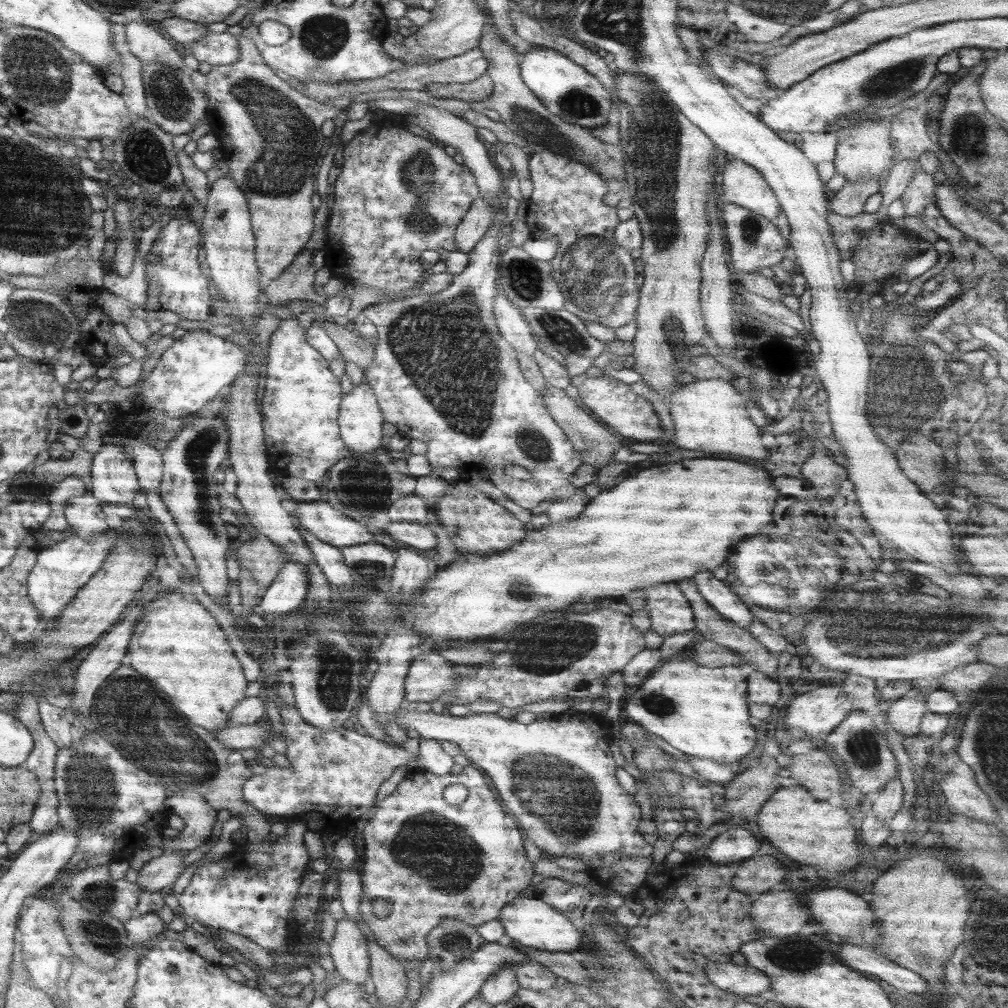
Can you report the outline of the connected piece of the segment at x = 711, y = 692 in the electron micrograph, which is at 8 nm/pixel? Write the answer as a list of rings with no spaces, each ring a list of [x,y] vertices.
[[[678,654],[655,669],[647,676],[639,688],[625,701],[623,720],[636,723],[646,732],[656,734],[670,746],[686,756],[702,757],[720,764],[731,765],[739,762],[754,748],[760,733],[749,721],[749,704],[745,699],[747,677],[745,671],[737,666],[708,668],[700,666],[688,654]]]

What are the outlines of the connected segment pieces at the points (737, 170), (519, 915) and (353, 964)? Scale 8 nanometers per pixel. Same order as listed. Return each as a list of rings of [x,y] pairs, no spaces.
[[[729,158],[719,172],[720,202],[732,203],[761,214],[769,221],[778,216],[781,206],[774,191],[759,170],[743,160]]]
[[[535,896],[512,900],[512,903],[502,907],[497,919],[504,927],[505,940],[511,940],[517,946],[566,953],[581,945],[582,931],[575,927],[574,922]]]
[[[343,918],[336,925],[334,938],[329,944],[330,958],[334,962],[336,972],[342,981],[351,982],[352,984],[369,985],[369,964],[370,956],[368,955],[368,940],[358,929],[354,921]]]

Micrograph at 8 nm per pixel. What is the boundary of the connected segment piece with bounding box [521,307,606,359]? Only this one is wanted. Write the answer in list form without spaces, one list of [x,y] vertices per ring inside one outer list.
[[[526,307],[521,313],[540,343],[552,346],[564,357],[576,354],[596,359],[606,349],[606,344],[590,336],[581,318],[564,308],[547,311],[543,308]]]

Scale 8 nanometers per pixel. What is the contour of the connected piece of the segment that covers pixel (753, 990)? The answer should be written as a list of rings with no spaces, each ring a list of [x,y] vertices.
[[[708,963],[706,966],[708,980],[721,991],[730,992],[743,998],[769,994],[769,978],[763,972],[748,965],[727,963]]]

